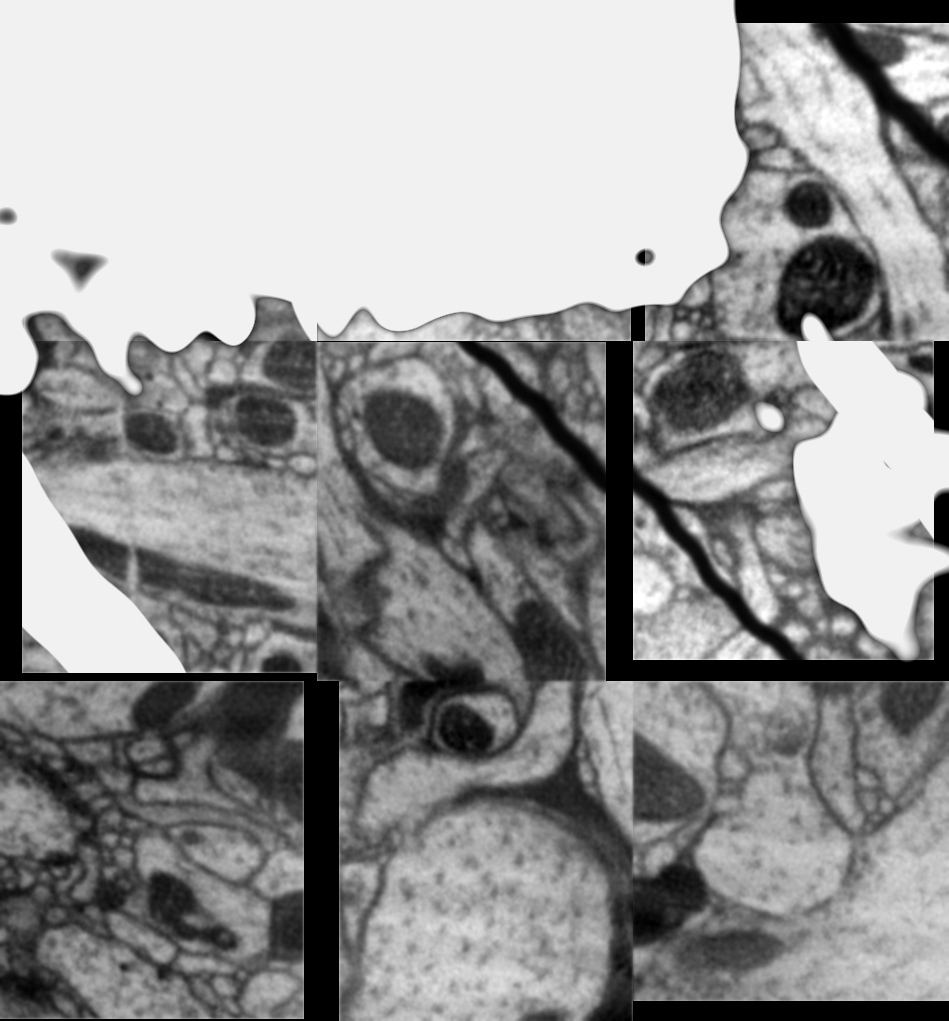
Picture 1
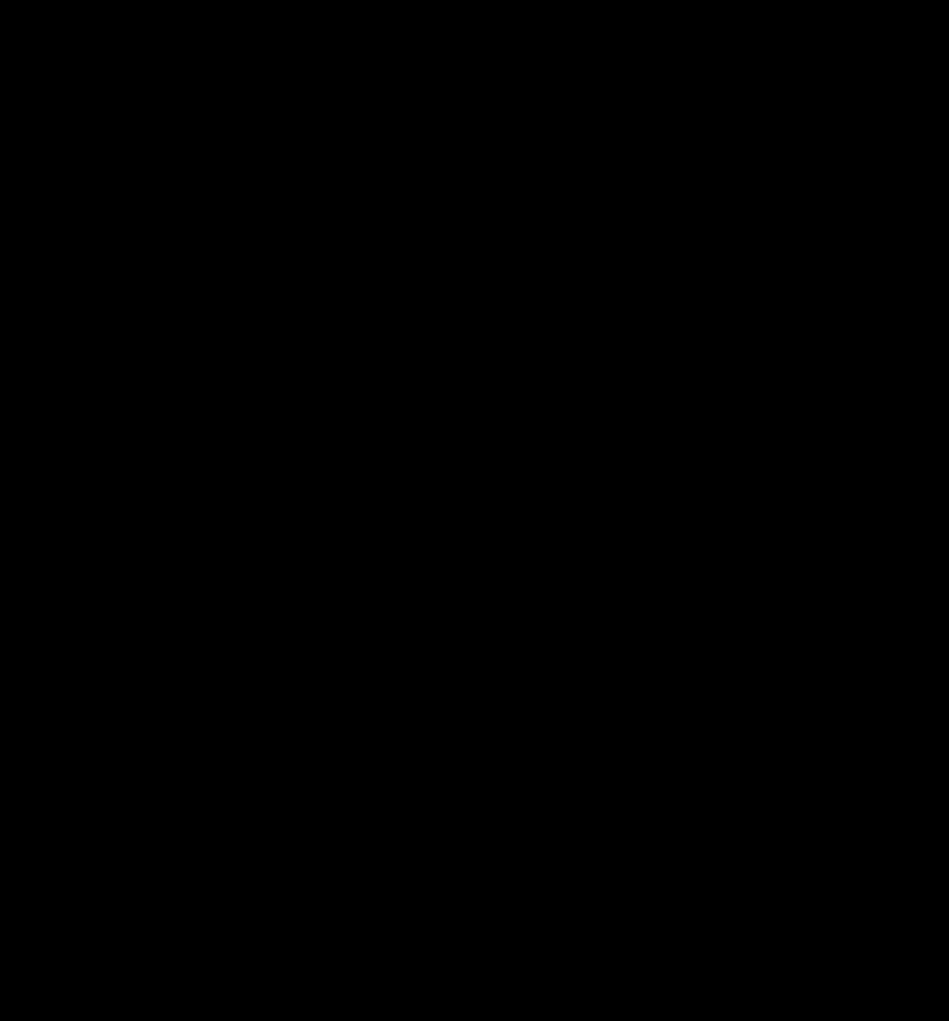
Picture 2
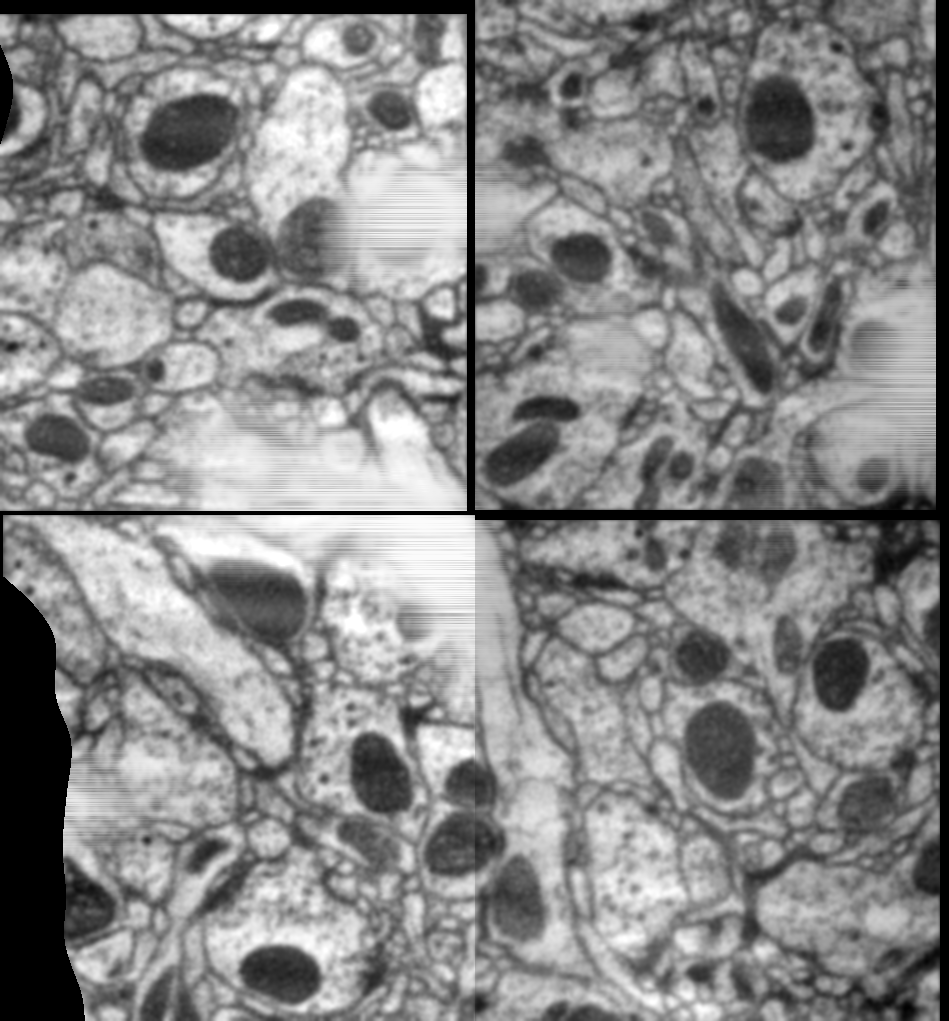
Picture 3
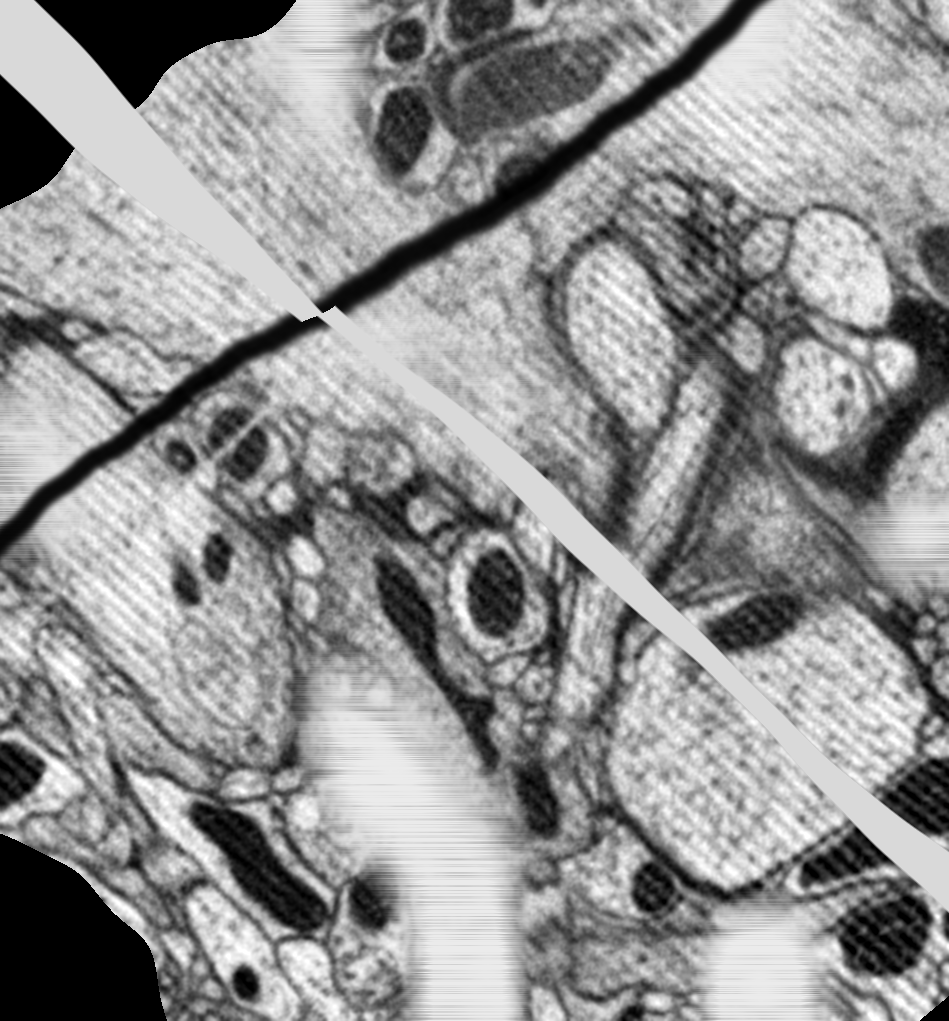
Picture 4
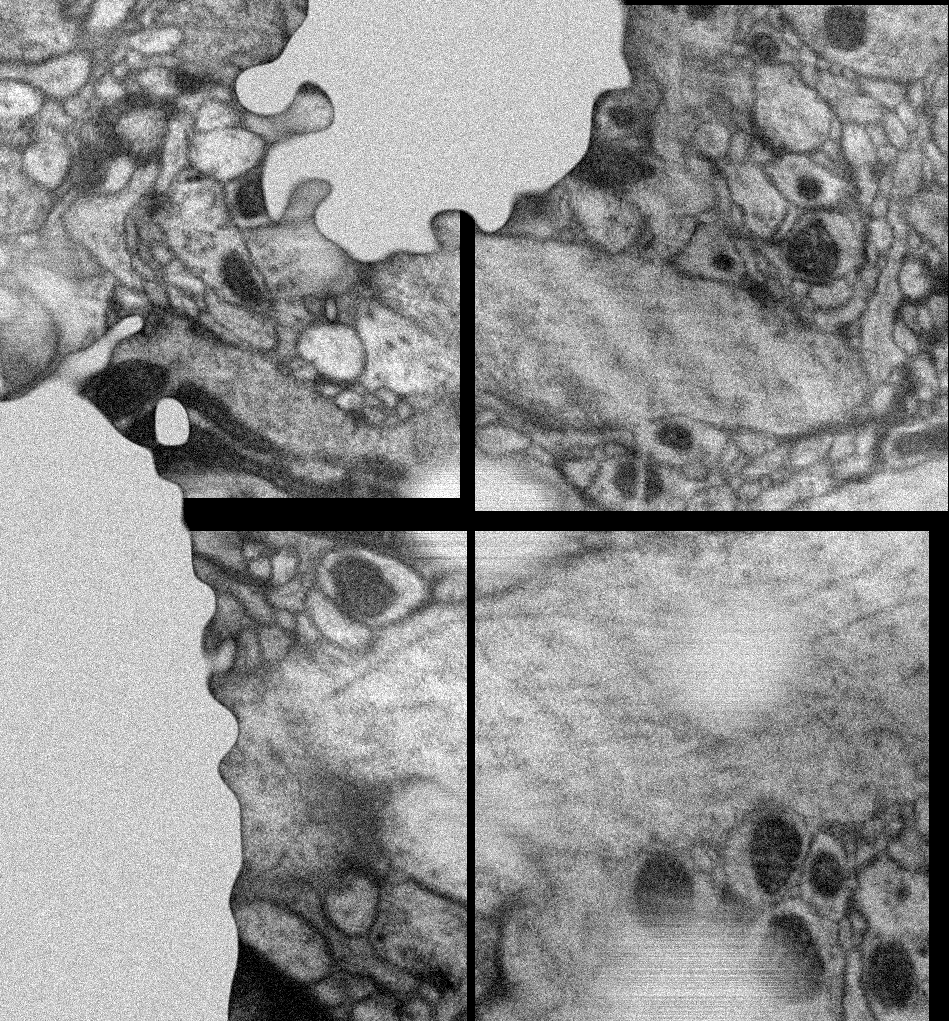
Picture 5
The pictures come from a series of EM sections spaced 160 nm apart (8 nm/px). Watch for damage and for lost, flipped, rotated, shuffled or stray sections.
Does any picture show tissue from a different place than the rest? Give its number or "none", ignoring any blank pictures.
3

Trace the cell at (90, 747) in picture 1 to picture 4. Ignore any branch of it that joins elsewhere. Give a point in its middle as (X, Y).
(947, 676)

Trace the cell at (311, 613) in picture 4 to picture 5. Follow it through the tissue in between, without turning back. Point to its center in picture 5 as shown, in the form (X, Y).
(495, 440)

